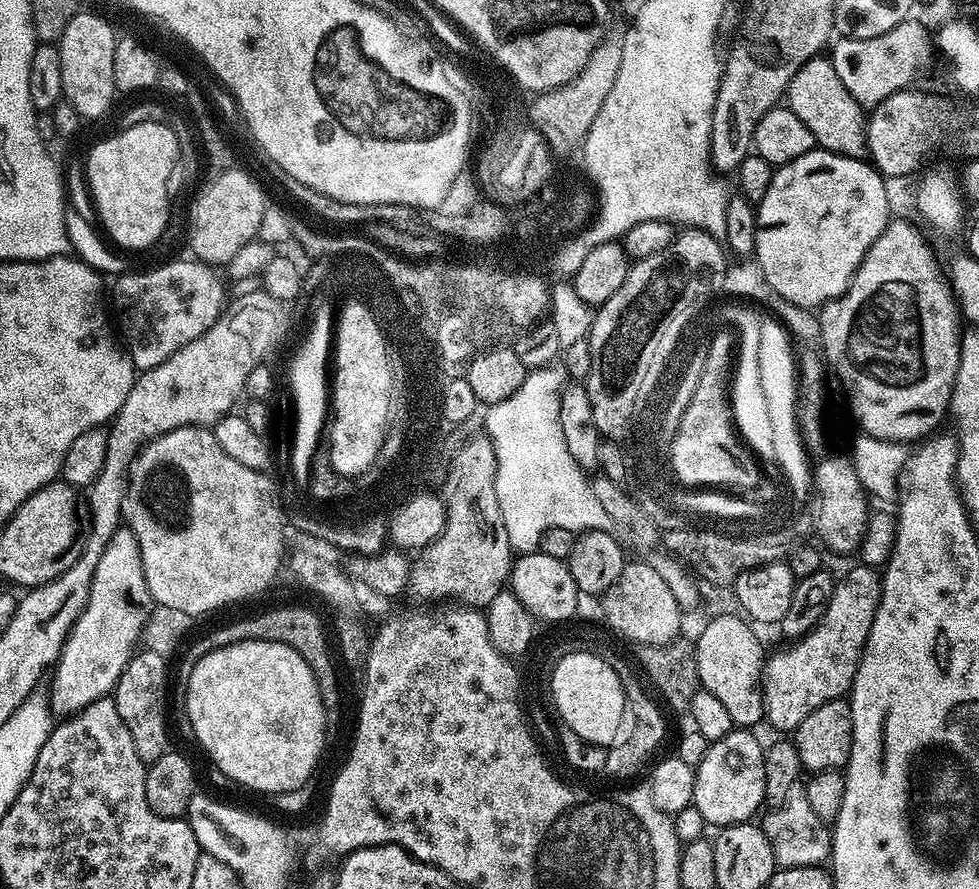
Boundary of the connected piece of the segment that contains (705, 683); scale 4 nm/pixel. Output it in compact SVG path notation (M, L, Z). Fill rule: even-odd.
M735 615L714 617L700 637L695 637L697 670L700 688L722 701L733 725L748 730L765 719L762 681L766 651L756 637L757 629L743 615Z

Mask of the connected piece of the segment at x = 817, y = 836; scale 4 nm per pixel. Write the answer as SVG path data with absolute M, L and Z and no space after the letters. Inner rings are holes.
M798 779L781 804L775 805L772 812L763 813L762 827L770 842L770 850L774 850L774 858L781 869L815 868L823 865L832 854L832 828L814 814L810 801L806 798L805 781Z

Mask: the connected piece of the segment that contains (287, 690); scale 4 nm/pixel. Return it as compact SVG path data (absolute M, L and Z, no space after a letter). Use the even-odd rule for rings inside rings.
M243 640L207 652L198 663L191 665L190 671L192 673L188 676L188 720L192 723L192 732L196 735L197 742L208 751L209 758L216 763L216 768L222 775L229 776L234 783L241 784L244 788L253 788L256 792L272 792L271 794L293 792L309 783L307 780L311 778L316 763L325 755L325 714L318 682L302 654L290 650L290 646L282 642Z

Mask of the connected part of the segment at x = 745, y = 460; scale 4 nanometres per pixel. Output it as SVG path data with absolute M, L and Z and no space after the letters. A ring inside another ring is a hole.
M731 331L728 332L718 333L709 342L708 348L704 352L705 364L702 366L701 376L698 378L697 389L694 390L693 398L686 406L681 424L678 426L677 431L680 433L680 438L676 441L676 469L679 469L682 482L686 486L722 486L718 484L725 484L723 486L725 489L738 490L734 488L752 488L760 480L759 466L761 467L761 465L748 445L741 439L733 423L730 381L733 378L734 369L734 336Z

